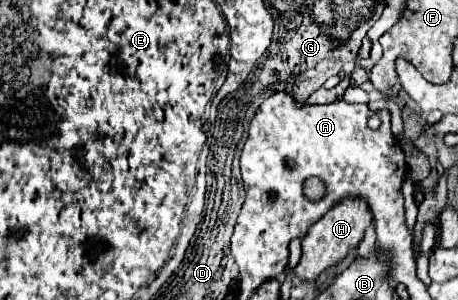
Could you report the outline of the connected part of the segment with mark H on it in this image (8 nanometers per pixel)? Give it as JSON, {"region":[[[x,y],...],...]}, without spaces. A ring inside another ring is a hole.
{"region":[[[353,198],[341,200],[321,220],[317,220],[309,228],[307,236],[303,238],[303,256],[301,256],[299,264],[293,268],[293,274],[303,282],[317,280],[317,276],[325,268],[335,266],[341,258],[345,258],[349,254],[349,250],[357,248],[357,244],[363,240],[365,230],[371,226],[371,222],[373,222],[373,216],[363,200],[353,200]]]}

